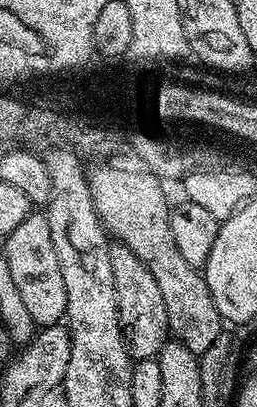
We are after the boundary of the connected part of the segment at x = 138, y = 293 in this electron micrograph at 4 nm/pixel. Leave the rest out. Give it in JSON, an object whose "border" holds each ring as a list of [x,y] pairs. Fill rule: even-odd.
{"border":[[[115,242],[109,250],[109,262],[113,266],[113,286],[117,286],[117,314],[119,325],[123,331],[123,340],[131,353],[132,361],[154,360],[159,351],[169,343],[169,314],[165,310],[165,298],[161,298],[161,290],[157,286],[157,278],[129,250],[129,246]]]}

